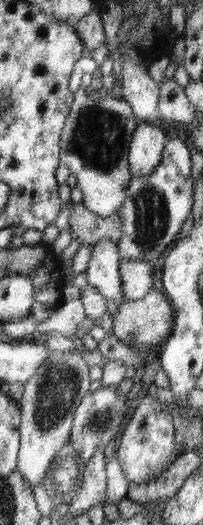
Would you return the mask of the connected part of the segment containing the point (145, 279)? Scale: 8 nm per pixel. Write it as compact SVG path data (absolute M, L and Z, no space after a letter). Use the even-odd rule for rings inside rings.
M122 259L120 269L125 301L138 301L153 289L150 263L140 259Z

